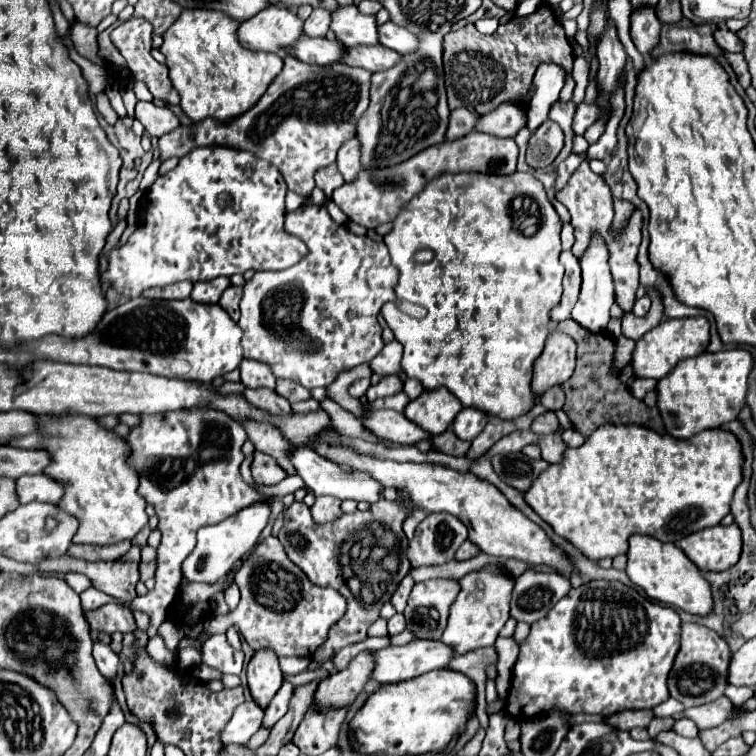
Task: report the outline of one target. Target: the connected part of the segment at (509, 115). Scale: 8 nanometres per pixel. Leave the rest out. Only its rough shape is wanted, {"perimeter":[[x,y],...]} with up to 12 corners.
{"perimeter":[[505,103],[479,117],[475,131],[515,137],[527,111]]}

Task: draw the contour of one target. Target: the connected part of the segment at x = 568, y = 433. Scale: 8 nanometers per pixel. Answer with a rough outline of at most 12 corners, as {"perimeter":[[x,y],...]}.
{"perimeter":[[574,428],[566,430],[562,439],[567,447],[580,447],[585,441]]}

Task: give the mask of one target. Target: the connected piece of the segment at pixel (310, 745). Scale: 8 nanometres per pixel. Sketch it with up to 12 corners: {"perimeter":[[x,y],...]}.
{"perimeter":[[345,709],[307,711],[293,743],[321,755],[337,743]]}

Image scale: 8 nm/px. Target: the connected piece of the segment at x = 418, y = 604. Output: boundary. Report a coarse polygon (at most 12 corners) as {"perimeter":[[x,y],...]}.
{"perimeter":[[417,583],[403,611],[415,639],[439,641],[459,583]]}

